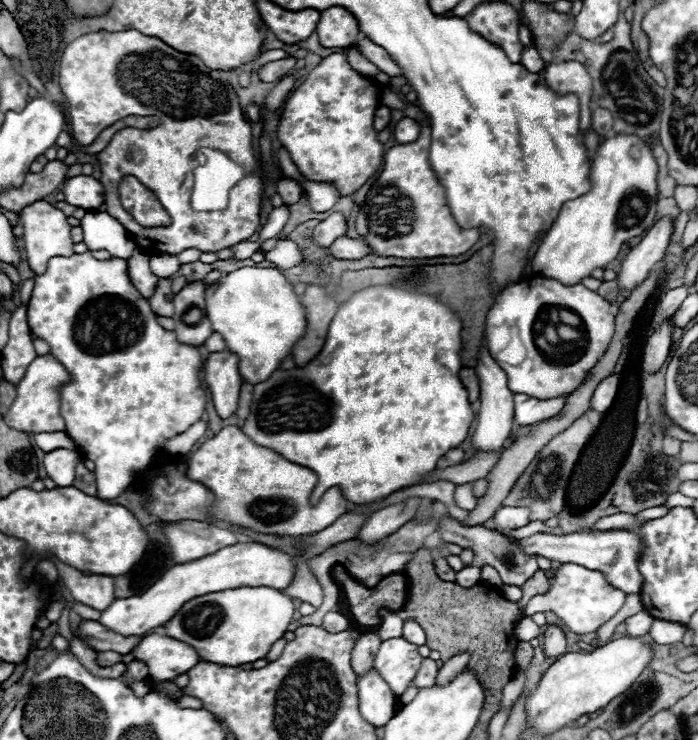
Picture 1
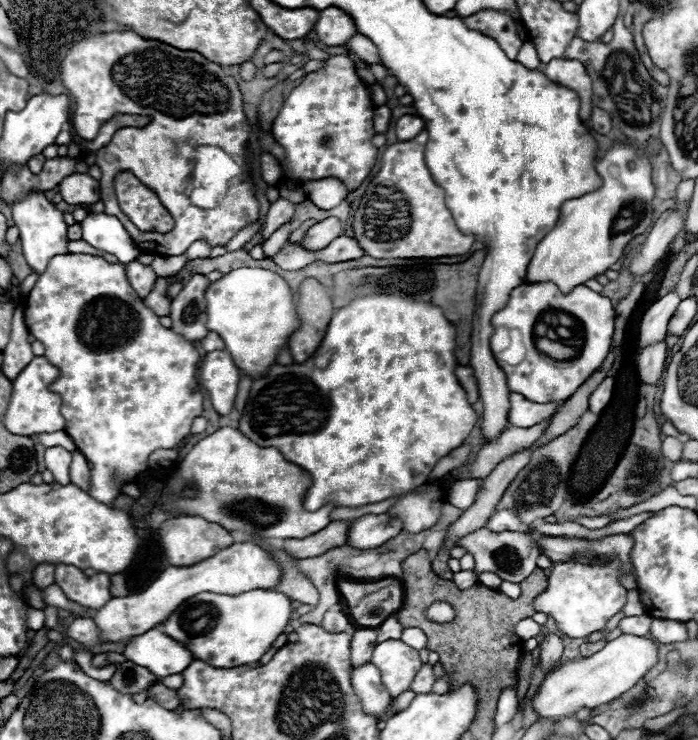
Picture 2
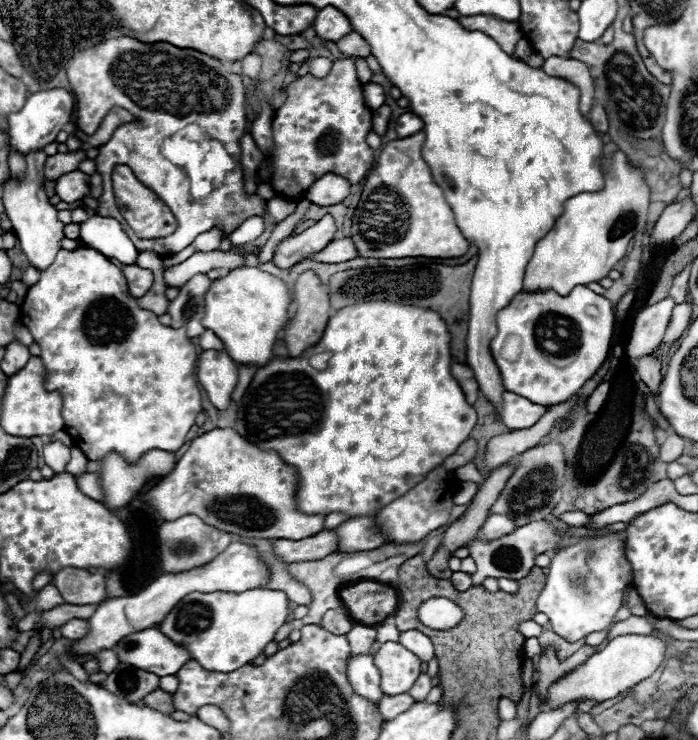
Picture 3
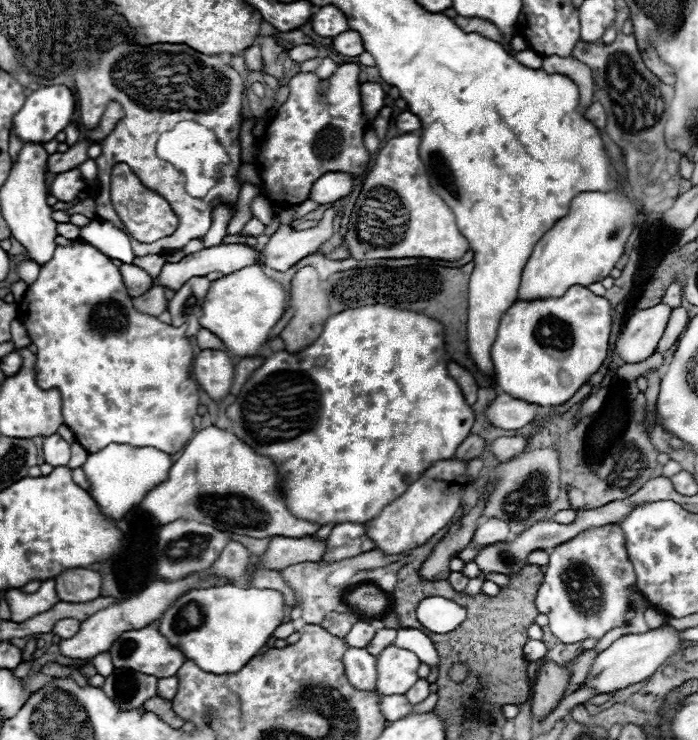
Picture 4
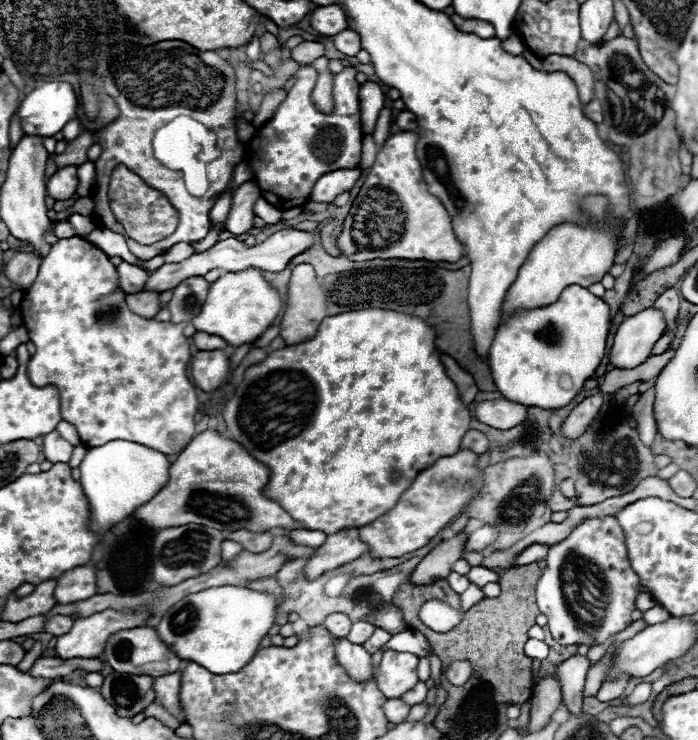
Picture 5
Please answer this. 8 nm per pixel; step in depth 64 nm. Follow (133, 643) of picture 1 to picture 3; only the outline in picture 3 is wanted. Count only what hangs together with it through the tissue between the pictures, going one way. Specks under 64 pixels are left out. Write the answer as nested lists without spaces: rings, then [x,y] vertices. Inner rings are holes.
[[[72,618],[66,624],[60,626],[60,632],[64,638],[70,640],[82,640],[88,634],[88,620],[80,620],[80,618]]]

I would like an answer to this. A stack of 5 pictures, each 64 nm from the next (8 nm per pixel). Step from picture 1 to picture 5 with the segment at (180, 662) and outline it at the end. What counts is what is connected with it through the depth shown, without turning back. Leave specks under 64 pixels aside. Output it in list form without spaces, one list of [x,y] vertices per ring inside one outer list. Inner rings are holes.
[[[142,626],[142,628],[132,628],[132,630],[120,630],[116,634],[112,634],[108,638],[106,650],[102,652],[102,656],[112,670],[116,672],[128,672],[128,674],[146,674],[146,676],[164,676],[164,674],[172,674],[180,668],[180,658],[158,638],[158,632],[150,626]]]

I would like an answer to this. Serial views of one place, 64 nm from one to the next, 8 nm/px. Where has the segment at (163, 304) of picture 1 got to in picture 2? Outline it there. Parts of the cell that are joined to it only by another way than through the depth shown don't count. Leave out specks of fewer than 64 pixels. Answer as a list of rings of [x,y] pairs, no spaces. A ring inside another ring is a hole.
[[[158,278],[152,292],[146,298],[142,298],[144,304],[150,310],[154,310],[154,314],[158,314],[158,316],[168,316],[170,314],[170,298],[166,296],[168,286],[170,286],[170,282],[166,278]]]

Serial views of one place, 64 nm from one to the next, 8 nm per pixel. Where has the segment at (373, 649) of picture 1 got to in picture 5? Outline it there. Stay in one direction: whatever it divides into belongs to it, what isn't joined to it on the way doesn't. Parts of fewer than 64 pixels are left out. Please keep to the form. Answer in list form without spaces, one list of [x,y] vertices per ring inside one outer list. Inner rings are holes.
[[[360,620],[360,622],[352,624],[352,630],[350,630],[350,634],[346,638],[350,638],[350,642],[362,644],[362,642],[366,642],[366,638],[370,638],[370,634],[374,634],[374,630],[376,630],[374,624]]]

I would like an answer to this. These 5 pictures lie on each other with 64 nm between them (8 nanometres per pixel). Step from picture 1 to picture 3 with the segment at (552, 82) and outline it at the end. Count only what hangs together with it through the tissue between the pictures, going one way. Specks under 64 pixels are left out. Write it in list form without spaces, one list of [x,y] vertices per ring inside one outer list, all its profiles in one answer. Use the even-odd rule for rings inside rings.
[[[550,56],[544,60],[542,70],[548,76],[562,78],[570,84],[574,84],[580,90],[580,112],[586,116],[590,108],[594,106],[594,80],[590,76],[590,70],[584,62],[574,60],[574,58],[560,58],[560,56]]]

